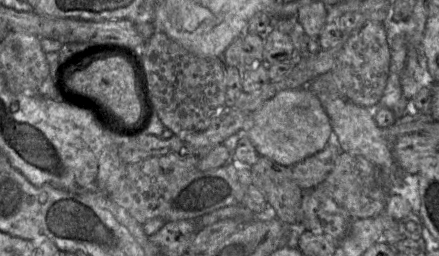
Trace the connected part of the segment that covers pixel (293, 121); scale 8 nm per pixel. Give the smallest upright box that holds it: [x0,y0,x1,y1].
[245,87,333,167]

